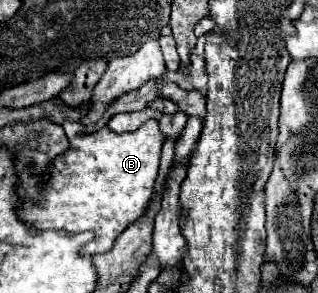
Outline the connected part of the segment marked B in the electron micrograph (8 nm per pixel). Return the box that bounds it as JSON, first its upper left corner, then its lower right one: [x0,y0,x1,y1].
[17,120,163,254]

